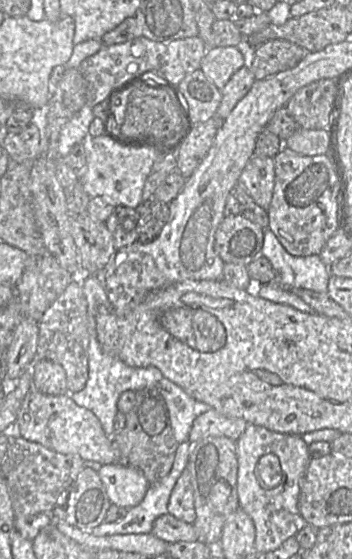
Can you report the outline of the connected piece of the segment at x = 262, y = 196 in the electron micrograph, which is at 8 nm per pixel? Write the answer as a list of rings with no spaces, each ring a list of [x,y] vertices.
[[[254,155],[243,169],[238,186],[243,186],[256,204],[267,210],[270,206],[275,184],[273,158]]]

